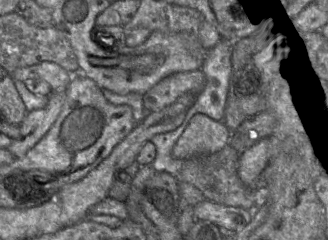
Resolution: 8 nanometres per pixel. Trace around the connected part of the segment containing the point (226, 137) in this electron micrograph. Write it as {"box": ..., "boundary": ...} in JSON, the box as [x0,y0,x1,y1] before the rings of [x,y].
{"box":[172,114,231,160],"boundary":[[[197,114],[178,138],[172,155],[177,159],[187,160],[197,155],[213,154],[230,144],[231,133],[223,121]]]}

